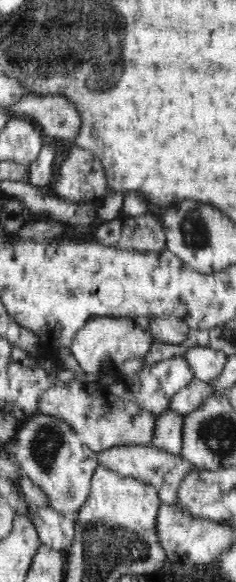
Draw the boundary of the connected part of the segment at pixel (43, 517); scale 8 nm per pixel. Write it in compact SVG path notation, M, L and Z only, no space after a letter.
M29 506L28 515L37 528L37 536L41 543L65 554L73 543L73 519L68 519L51 507L30 509Z

